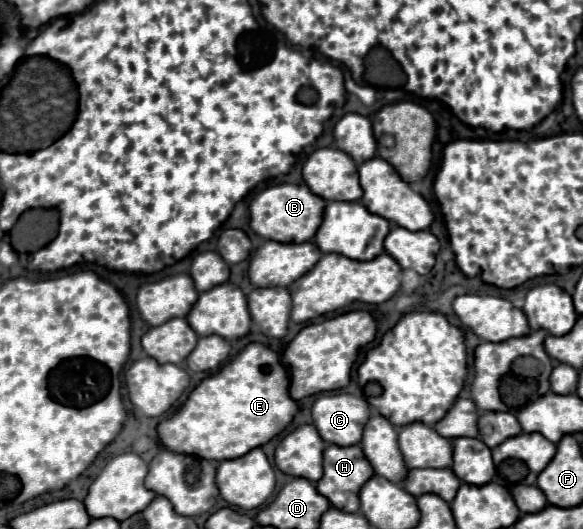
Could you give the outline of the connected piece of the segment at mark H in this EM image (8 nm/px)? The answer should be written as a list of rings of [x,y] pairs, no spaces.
[[[330,445],[324,451],[324,475],[316,489],[336,509],[356,513],[360,507],[358,491],[372,475],[374,469],[358,445]]]

